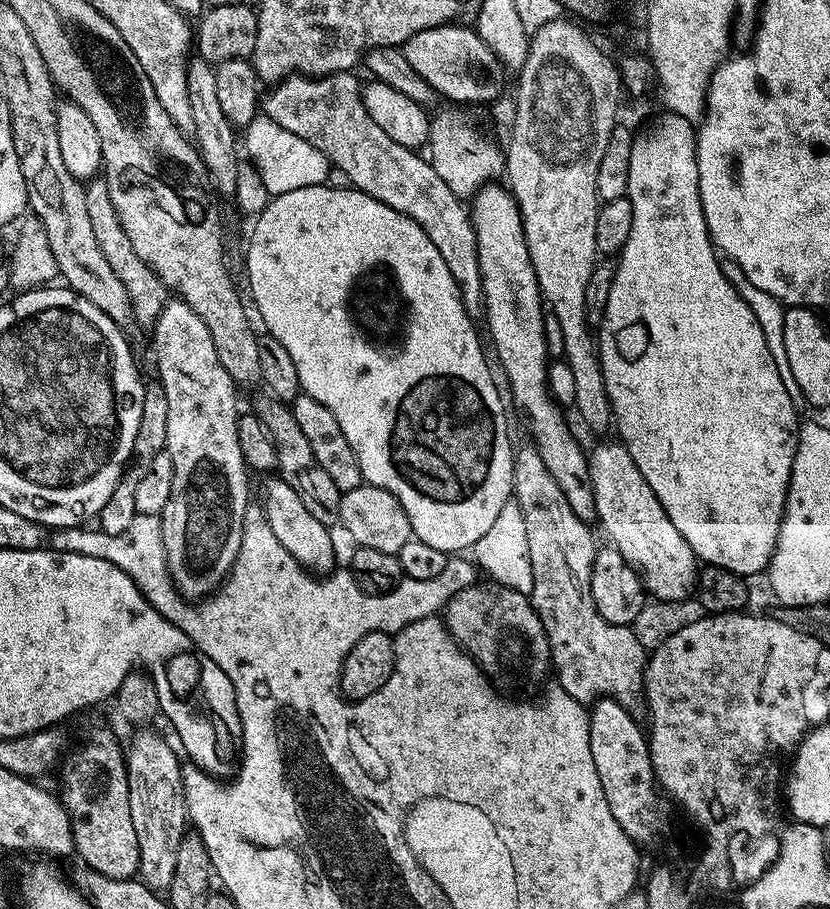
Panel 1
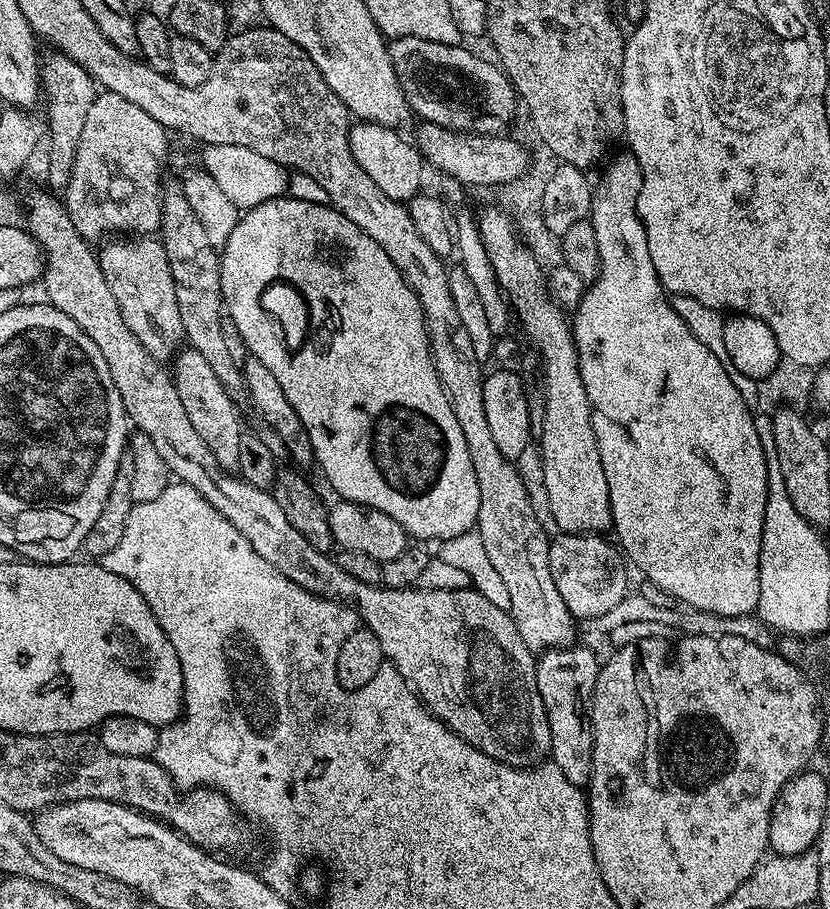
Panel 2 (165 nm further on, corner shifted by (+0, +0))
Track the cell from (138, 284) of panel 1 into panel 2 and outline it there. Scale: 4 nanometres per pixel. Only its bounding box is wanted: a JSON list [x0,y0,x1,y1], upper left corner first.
[62,91,169,242]

